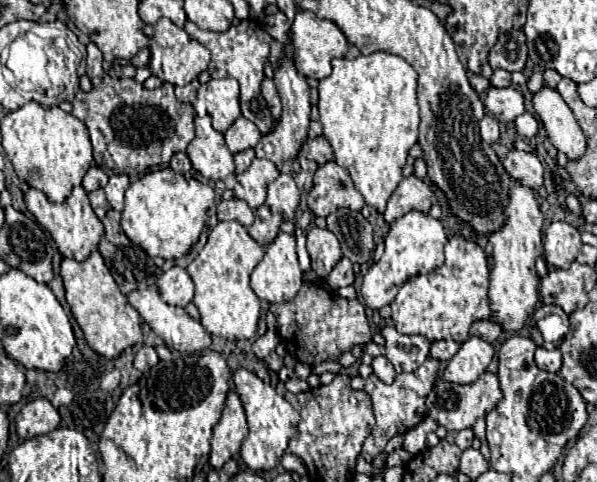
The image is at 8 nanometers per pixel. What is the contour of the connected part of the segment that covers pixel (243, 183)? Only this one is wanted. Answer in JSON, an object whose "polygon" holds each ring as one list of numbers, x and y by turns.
{"polygon":[[255,158,243,174,237,174,237,182,235,182,235,188,233,188,235,198,245,200,251,206,251,210,259,208,265,202,267,186,277,176,279,176,279,170,271,160]]}

